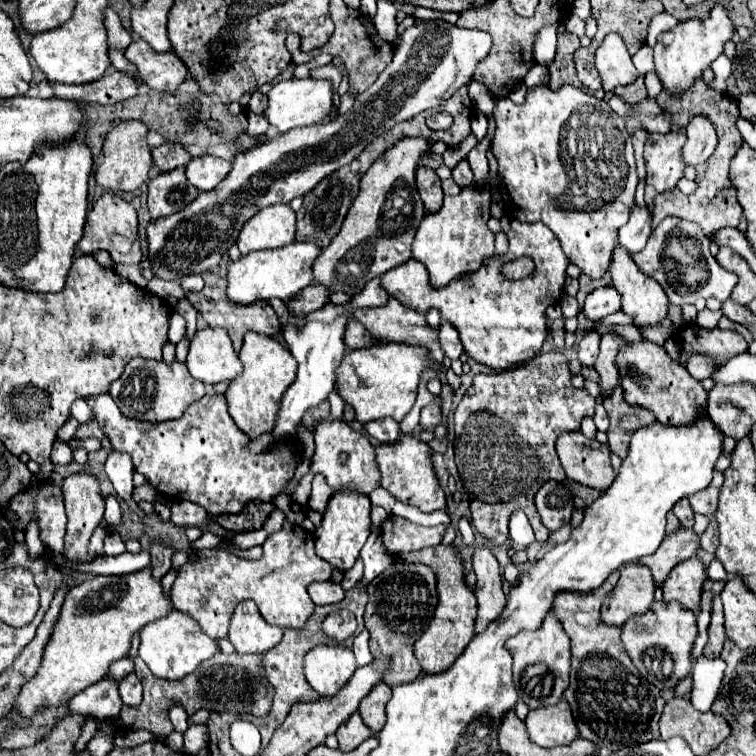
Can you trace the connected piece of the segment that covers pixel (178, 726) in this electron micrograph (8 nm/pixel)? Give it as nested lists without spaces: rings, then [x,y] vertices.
[[[172,706],[170,708],[170,720],[172,720],[172,724],[174,724],[174,730],[178,730],[178,732],[186,732],[186,728],[188,728],[188,716],[186,716],[186,712],[184,712],[184,708],[180,708],[180,706]]]

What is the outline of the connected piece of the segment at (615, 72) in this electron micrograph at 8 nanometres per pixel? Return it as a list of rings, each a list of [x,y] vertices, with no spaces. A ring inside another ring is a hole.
[[[608,34],[594,56],[596,70],[602,76],[604,90],[632,84],[638,78],[638,70],[632,64],[632,56],[620,34]]]

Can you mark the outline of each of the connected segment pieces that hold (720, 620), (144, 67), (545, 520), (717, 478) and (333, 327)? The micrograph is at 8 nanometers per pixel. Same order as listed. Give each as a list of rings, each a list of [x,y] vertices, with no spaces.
[[[720,596],[714,598],[712,602],[712,622],[710,622],[710,630],[708,630],[710,638],[708,644],[704,648],[704,656],[708,658],[718,658],[726,640],[726,632],[724,632],[724,612],[722,612],[722,602]]]
[[[134,40],[126,50],[126,58],[138,68],[140,80],[158,92],[174,92],[188,78],[188,68],[174,50],[158,54],[144,40]]]
[[[548,480],[536,492],[534,502],[536,502],[538,514],[542,518],[542,524],[550,532],[554,532],[560,526],[564,526],[566,522],[570,522],[570,514],[574,510],[574,502],[572,502],[572,490],[566,484]]]
[[[714,470],[714,478],[712,478],[710,486],[688,498],[692,510],[698,512],[698,514],[704,514],[708,518],[714,518],[714,512],[716,512],[716,506],[718,506],[718,494],[720,494],[722,484],[724,484],[724,474]]]
[[[344,314],[332,322],[306,322],[302,328],[292,326],[292,324],[284,326],[282,338],[298,362],[298,376],[296,376],[294,384],[284,392],[282,408],[278,412],[278,422],[272,430],[272,436],[276,442],[284,442],[286,438],[296,436],[296,428],[300,426],[304,412],[312,406],[318,406],[334,390],[334,374],[346,352],[344,332],[346,332],[348,320],[350,320],[350,316]]]

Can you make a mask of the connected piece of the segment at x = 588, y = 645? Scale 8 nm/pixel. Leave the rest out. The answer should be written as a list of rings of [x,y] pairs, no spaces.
[[[618,570],[612,572],[600,588],[590,592],[562,592],[552,608],[572,640],[572,674],[564,698],[572,708],[580,736],[606,752],[618,752],[618,748],[660,738],[658,718],[666,704],[660,690],[644,680],[628,658],[620,642],[622,628],[604,626],[600,618],[602,600],[616,586],[618,576]]]

